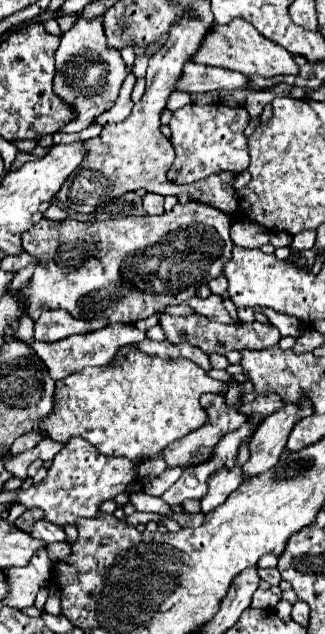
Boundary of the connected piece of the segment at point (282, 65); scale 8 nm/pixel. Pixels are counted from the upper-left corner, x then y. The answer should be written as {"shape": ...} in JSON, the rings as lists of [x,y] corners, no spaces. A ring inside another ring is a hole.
{"shape":[[[235,18],[229,24],[213,24],[209,34],[203,38],[203,44],[195,52],[197,64],[207,64],[207,66],[221,66],[227,70],[241,72],[245,76],[263,76],[263,78],[273,78],[279,74],[295,74],[299,72],[299,66],[293,62],[293,56],[289,52],[283,52],[275,42],[267,40],[263,34],[259,34],[249,22]]]}

